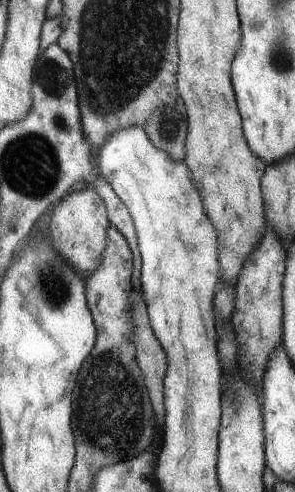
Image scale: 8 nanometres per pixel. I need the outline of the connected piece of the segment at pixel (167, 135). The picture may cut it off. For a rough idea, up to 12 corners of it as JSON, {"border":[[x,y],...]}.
{"border":[[157,107],[143,126],[174,160],[186,154],[188,117]]}

